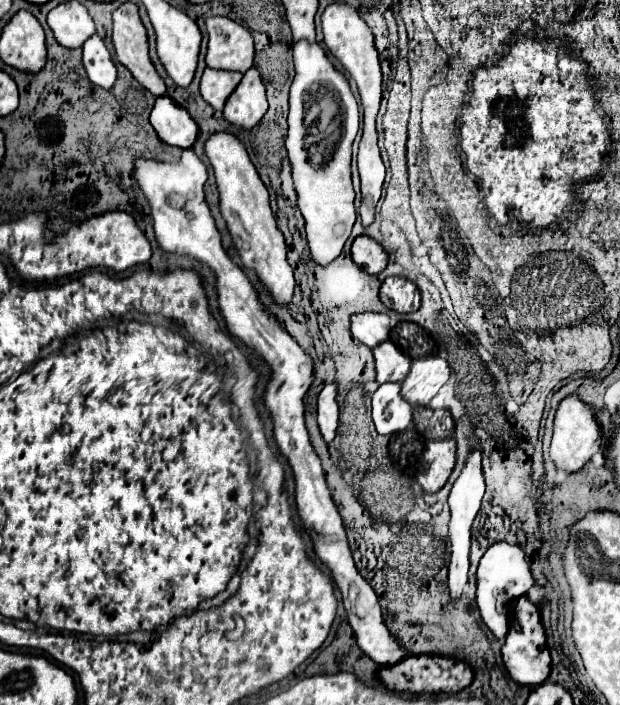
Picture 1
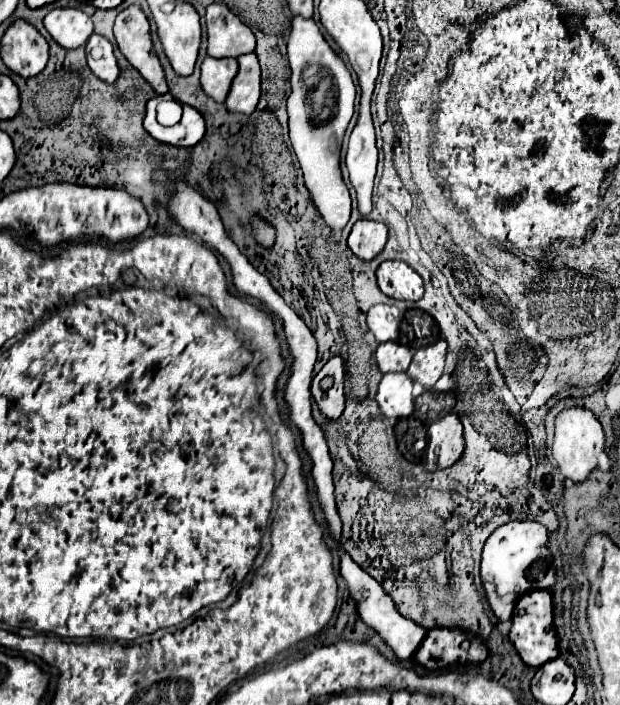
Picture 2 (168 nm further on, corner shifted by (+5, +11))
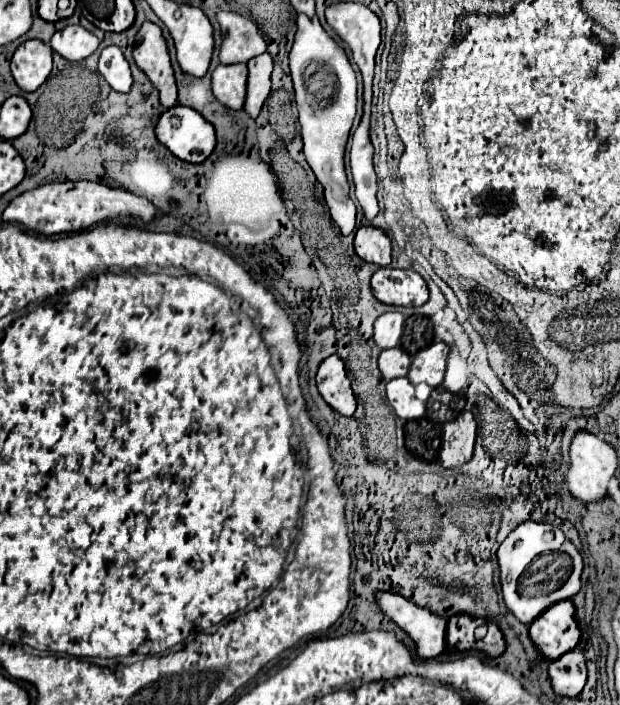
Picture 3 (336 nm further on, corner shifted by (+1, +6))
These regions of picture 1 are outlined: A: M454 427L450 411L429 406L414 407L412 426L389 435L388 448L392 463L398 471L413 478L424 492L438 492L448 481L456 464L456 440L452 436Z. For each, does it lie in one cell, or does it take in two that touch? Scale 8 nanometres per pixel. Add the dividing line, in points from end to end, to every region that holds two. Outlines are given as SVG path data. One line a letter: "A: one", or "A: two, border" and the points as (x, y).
A: two, border (412, 426), (429, 439), (451, 436)

